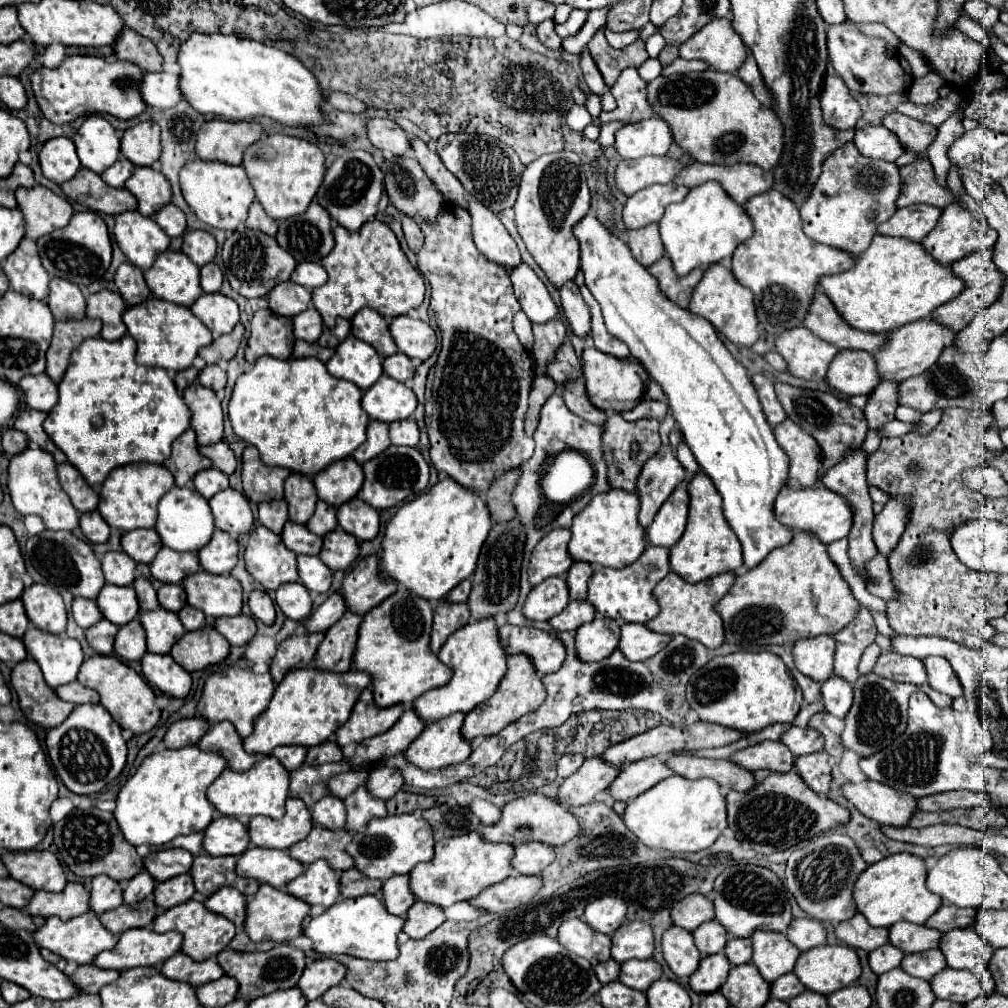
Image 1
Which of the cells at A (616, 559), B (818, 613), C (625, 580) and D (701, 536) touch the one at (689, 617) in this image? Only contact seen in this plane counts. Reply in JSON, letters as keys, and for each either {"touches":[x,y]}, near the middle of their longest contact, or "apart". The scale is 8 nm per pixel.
{"A":"apart","B":{"touches":[720,615]},"C":{"touches":[655,598]},"D":{"touches":[701,580]}}

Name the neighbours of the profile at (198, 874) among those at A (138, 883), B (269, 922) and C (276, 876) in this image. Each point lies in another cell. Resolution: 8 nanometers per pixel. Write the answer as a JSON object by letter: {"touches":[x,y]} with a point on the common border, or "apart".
{"A":"apart","B":{"touches":[255,892]},"C":{"touches":[243,876]}}

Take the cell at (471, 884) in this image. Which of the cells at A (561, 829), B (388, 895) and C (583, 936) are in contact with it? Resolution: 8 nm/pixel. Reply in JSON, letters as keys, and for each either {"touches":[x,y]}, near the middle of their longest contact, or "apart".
{"A":{"touches":[494,842]},"B":{"touches":[409,888]},"C":"apart"}

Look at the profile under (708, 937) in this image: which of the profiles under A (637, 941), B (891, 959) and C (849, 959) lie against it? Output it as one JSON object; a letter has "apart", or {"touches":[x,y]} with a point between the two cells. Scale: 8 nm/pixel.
{"A":"apart","B":"apart","C":"apart"}

